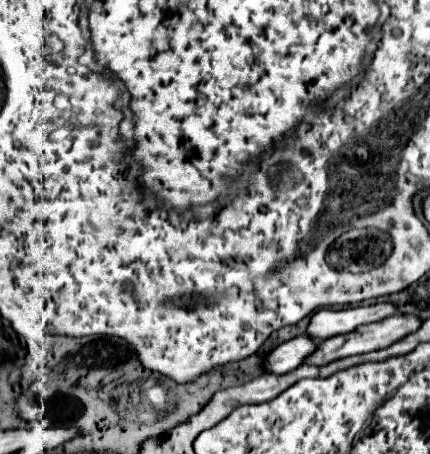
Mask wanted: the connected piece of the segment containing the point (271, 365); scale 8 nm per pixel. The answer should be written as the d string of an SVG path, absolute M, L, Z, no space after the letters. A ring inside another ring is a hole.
M296 336L284 344L280 344L274 352L270 352L266 356L264 368L268 372L276 372L276 374L286 374L290 370L296 370L298 366L304 364L306 356L312 356L314 348L318 348L322 340L314 340L312 336Z

